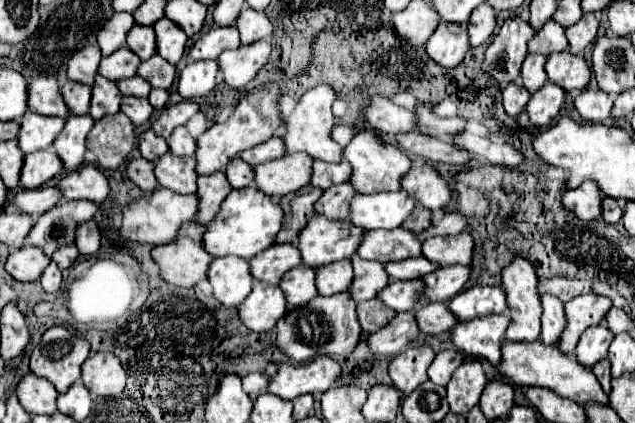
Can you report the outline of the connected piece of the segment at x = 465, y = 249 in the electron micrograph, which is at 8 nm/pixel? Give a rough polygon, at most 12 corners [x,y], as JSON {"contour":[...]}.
{"contour":[[467,231],[423,241],[423,257],[443,267],[469,265],[475,241]]}

